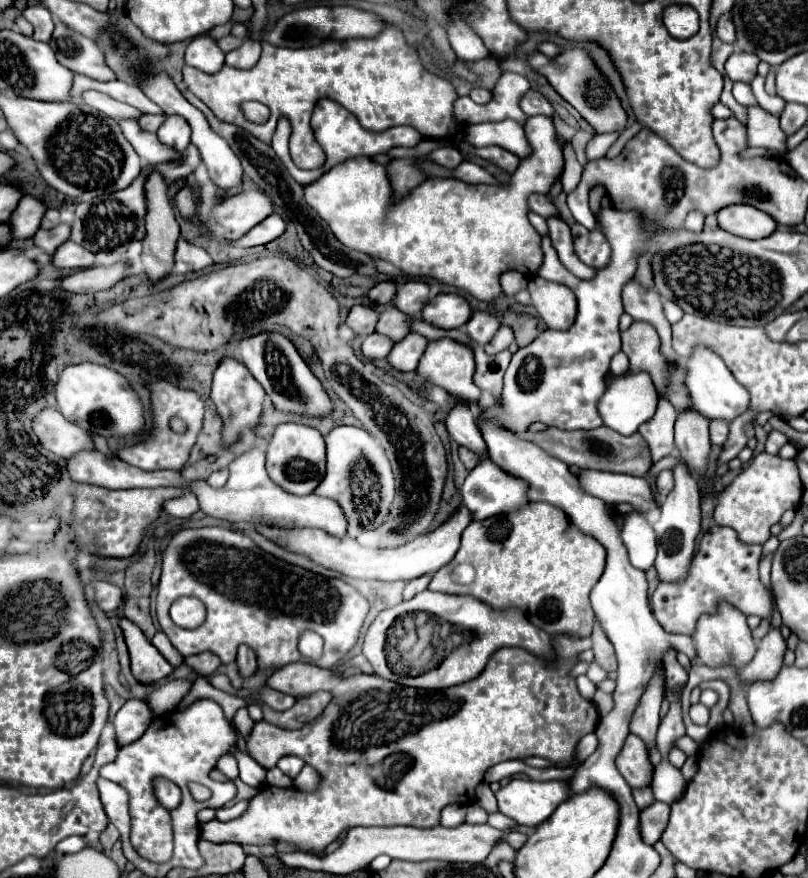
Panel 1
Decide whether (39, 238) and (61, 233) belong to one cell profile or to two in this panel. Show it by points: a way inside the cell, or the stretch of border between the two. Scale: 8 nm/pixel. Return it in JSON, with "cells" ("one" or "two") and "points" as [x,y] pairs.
{"cells":"one","points":[[51,243]]}

